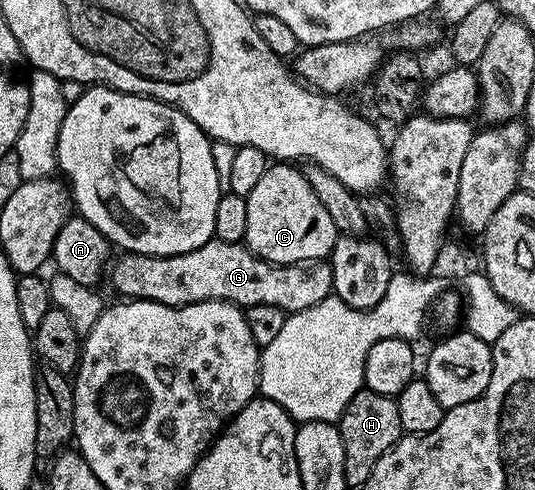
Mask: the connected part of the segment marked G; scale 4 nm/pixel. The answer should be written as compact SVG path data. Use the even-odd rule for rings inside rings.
M211 240L191 252L182 254L134 254L114 257L107 270L107 282L125 300L144 300L168 306L186 306L196 302L231 302L242 308L255 304L275 304L275 308L292 312L311 308L334 293L332 268L324 258L299 260L295 264L276 266L263 260L239 242Z

